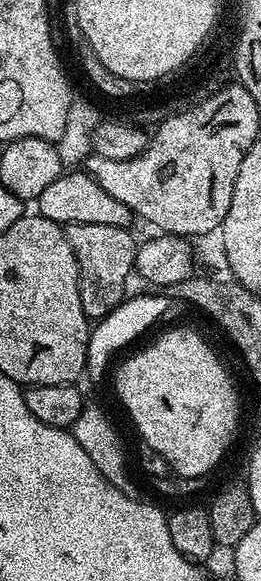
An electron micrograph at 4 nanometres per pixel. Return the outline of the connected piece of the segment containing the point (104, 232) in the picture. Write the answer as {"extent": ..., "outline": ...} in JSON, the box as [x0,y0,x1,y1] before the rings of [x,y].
{"extent":[64,224,137,320],"outline":[[[69,224],[64,227],[64,235],[74,252],[74,260],[78,264],[80,273],[80,299],[84,314],[90,320],[104,318],[112,309],[126,298],[124,285],[128,282],[128,277],[133,277],[136,265],[137,239],[132,239],[131,229],[114,224]]]}

